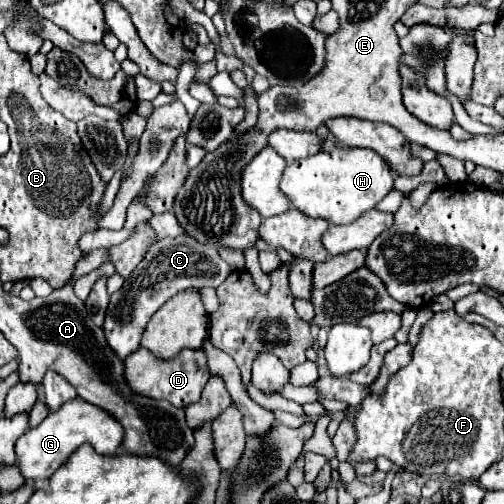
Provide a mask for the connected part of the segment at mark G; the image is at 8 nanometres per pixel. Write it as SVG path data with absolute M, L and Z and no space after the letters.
M73 398L69 402L65 402L59 410L51 412L37 428L31 428L29 432L25 432L17 444L15 444L15 452L19 458L19 468L21 474L27 480L37 480L37 478L51 478L51 474L65 464L65 460L85 442L89 442L99 454L115 454L121 446L121 440L125 436L125 430L121 428L121 424L117 424L117 420L113 420L113 416L109 416L109 412L105 412L103 408L97 408L95 404L89 404L81 398Z

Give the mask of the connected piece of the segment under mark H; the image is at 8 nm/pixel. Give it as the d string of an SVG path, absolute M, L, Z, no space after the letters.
M329 146L331 150L323 150L317 156L309 156L305 160L297 160L287 164L285 172L283 172L283 180L281 180L281 190L289 196L291 204L305 212L307 216L321 216L325 220L329 220L331 224L349 224L353 220L357 220L363 212L375 208L391 190L393 190L393 174L389 170L389 166L385 164L385 160L367 148L337 148L337 146Z

